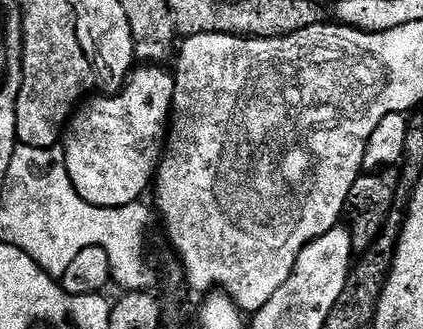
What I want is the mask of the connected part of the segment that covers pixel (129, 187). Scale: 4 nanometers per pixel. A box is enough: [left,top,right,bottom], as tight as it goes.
[63,65,175,207]

